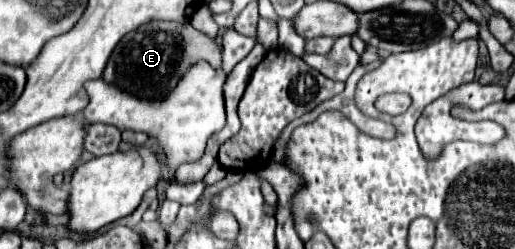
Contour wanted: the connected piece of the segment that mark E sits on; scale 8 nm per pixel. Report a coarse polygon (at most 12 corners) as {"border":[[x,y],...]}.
{"border":[[151,21],[117,43],[103,79],[161,101],[223,51],[191,23]]}

